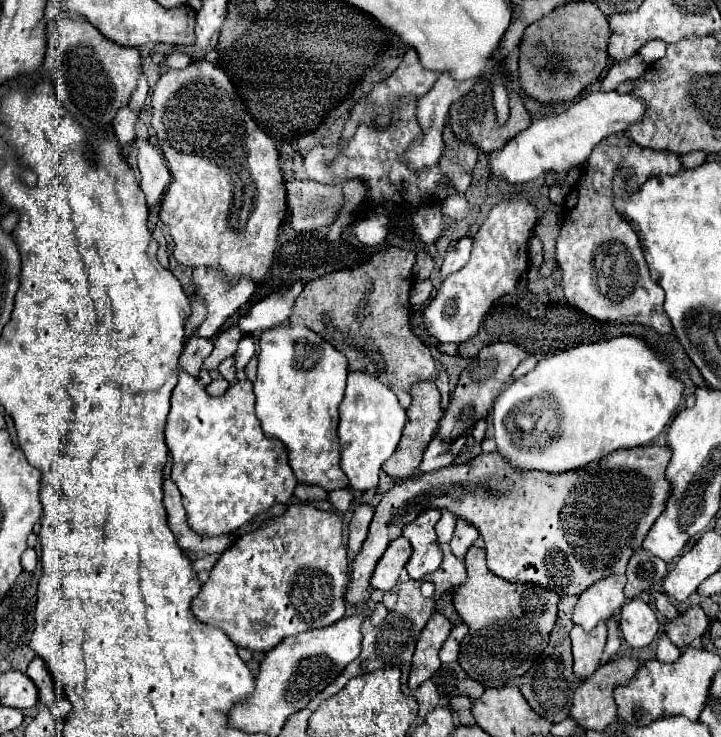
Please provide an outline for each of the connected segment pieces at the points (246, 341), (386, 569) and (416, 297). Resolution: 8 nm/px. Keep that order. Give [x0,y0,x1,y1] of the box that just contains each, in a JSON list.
[[234,334,254,370],[370,536,412,590],[410,278,434,306]]

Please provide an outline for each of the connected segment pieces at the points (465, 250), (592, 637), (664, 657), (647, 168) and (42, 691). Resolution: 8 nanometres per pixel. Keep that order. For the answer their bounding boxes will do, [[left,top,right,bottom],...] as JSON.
[[440,236,472,278],[570,622,606,680],[656,634,680,662],[556,134,682,334],[28,658,58,706]]

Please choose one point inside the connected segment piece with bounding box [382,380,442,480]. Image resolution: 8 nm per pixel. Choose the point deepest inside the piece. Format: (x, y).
(423, 416)

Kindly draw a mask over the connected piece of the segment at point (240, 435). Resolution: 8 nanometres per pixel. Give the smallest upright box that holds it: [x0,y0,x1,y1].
[166,366,298,536]

